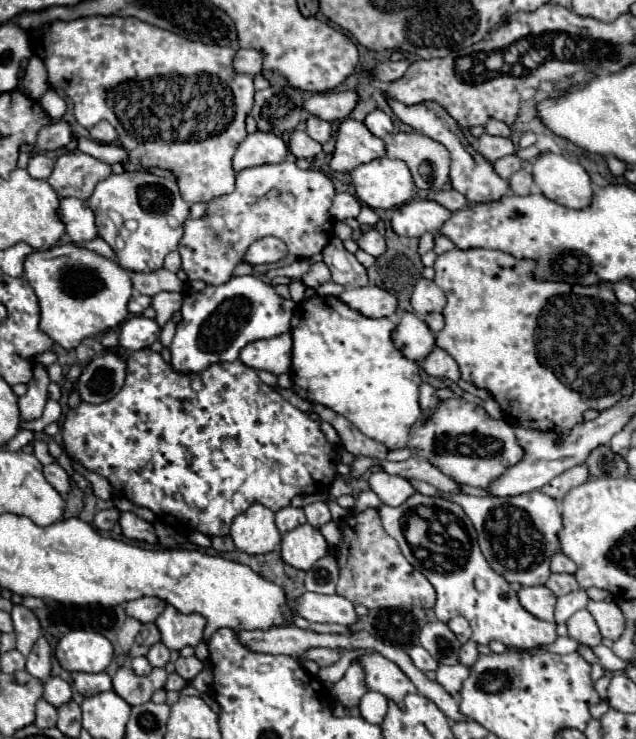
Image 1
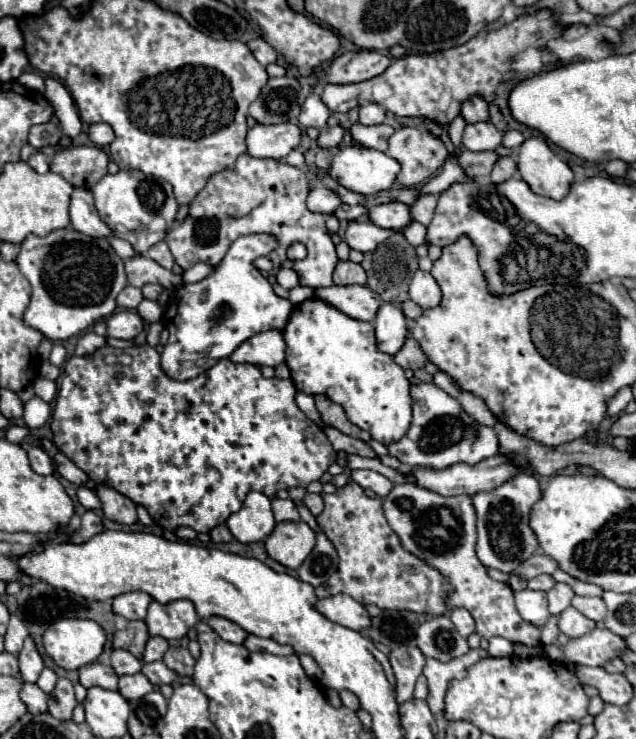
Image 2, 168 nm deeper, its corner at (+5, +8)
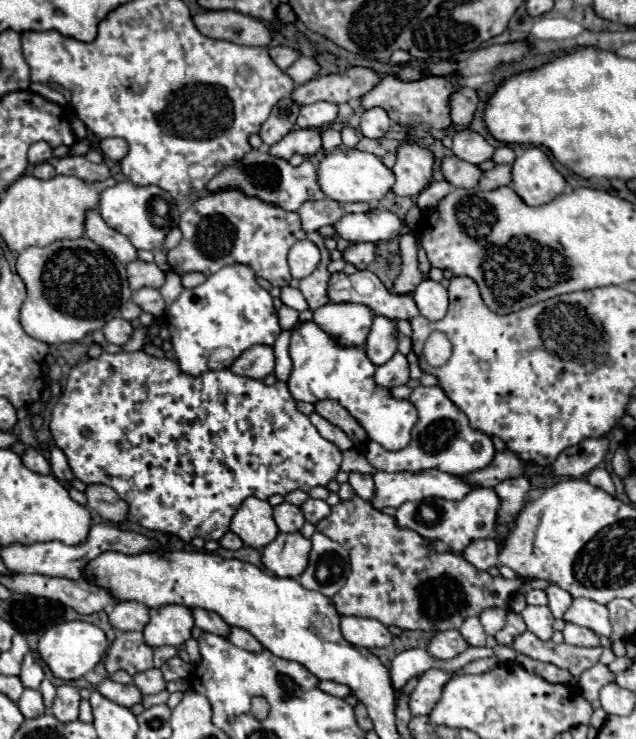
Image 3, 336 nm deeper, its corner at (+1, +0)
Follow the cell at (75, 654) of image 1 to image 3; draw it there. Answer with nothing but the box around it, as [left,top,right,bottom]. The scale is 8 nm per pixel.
[38,620,108,680]

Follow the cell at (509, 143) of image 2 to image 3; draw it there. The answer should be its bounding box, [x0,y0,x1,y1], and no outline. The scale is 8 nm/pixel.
[492,146,514,164]

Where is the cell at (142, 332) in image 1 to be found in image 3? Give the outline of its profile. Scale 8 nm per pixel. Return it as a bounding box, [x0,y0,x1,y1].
[102,318,134,346]

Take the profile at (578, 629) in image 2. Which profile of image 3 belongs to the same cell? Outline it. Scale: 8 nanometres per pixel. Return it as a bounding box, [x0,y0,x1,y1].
[562,622,600,646]

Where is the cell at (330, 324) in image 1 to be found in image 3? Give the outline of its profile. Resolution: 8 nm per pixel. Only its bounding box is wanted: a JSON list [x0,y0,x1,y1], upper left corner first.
[288,322,418,450]

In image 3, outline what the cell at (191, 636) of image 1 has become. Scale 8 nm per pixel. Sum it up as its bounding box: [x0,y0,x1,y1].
[144,604,194,648]

